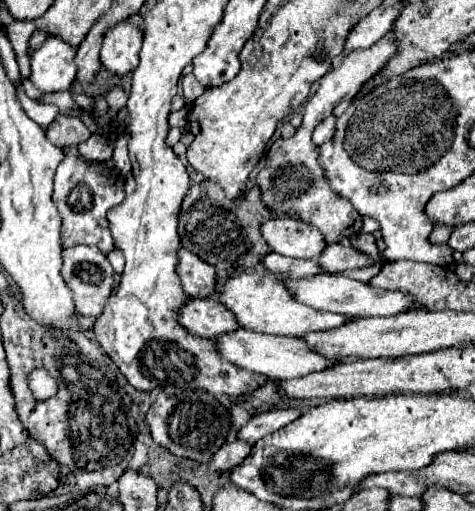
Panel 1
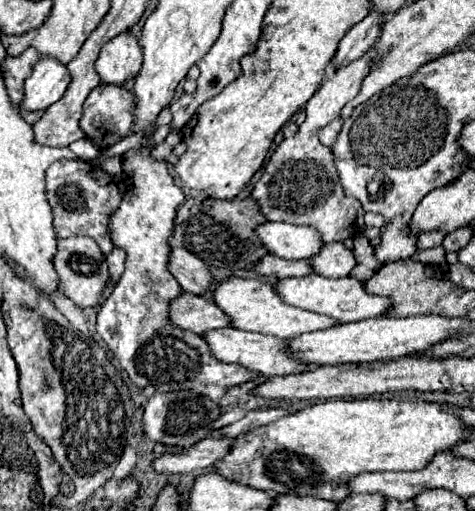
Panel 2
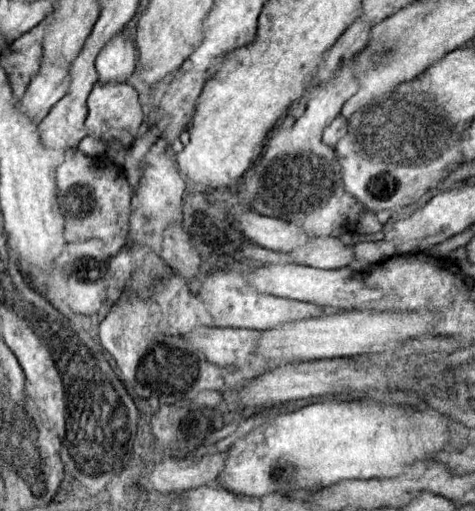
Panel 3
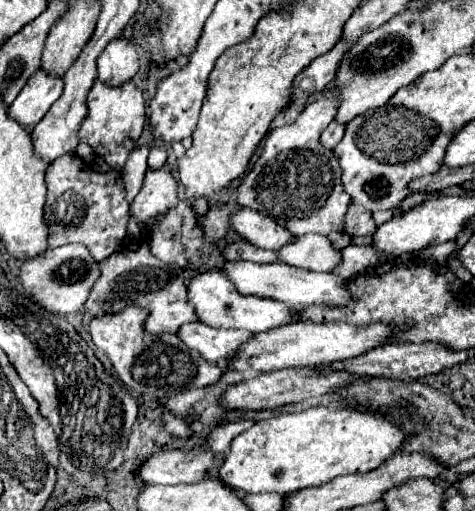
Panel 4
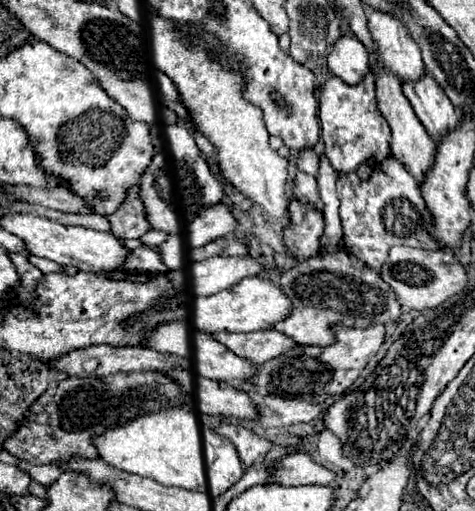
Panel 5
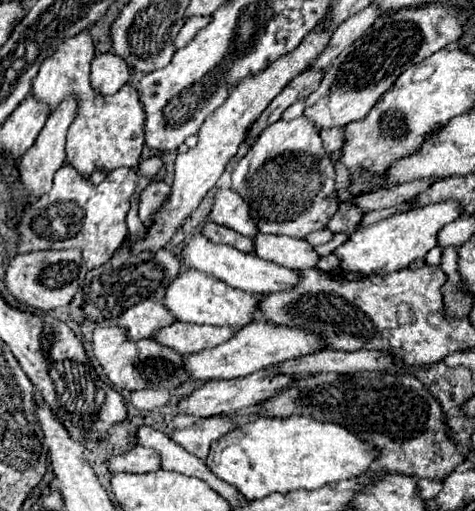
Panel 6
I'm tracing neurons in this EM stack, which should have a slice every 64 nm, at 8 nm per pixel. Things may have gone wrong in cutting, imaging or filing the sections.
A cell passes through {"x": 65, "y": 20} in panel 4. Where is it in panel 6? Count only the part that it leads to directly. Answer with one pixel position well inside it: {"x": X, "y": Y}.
{"x": 106, "y": 134}

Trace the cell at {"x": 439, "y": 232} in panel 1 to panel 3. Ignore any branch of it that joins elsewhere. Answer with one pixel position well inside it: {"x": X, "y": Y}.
{"x": 428, "y": 244}

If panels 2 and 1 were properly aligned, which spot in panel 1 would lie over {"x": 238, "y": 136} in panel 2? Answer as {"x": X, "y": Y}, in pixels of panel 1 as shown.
{"x": 237, "y": 129}

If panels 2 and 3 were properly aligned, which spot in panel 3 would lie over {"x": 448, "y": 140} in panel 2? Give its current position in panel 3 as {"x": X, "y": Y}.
{"x": 457, "y": 139}

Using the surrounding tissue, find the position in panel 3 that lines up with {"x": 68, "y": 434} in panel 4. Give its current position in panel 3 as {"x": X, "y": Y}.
{"x": 71, "y": 437}

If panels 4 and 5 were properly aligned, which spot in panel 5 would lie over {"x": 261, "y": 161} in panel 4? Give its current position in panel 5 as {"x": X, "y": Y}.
{"x": 196, "y": 165}

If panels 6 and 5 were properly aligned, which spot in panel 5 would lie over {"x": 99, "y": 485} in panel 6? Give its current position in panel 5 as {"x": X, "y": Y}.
{"x": 357, "y": 497}

